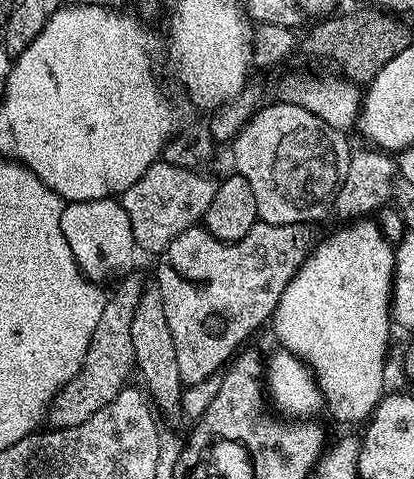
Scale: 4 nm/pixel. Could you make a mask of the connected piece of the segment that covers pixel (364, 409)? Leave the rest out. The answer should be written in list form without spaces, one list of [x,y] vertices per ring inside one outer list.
[[[358,219],[345,224],[348,226],[338,230],[321,244],[319,242],[309,252],[304,264],[301,265],[294,279],[286,287],[286,291],[282,291],[282,299],[278,299],[278,307],[274,310],[270,318],[270,329],[276,332],[276,337],[280,340],[279,348],[293,353],[293,355],[299,357],[312,370],[312,376],[315,377],[320,387],[320,392],[324,395],[327,412],[332,412],[332,417],[336,421],[345,421],[348,425],[358,424],[357,426],[367,422],[368,418],[372,416],[372,412],[376,410],[376,404],[380,401],[381,397],[385,396],[384,368],[388,365],[388,340],[392,337],[392,329],[394,330],[392,297],[396,271],[395,248],[392,243],[390,245],[379,227],[371,221],[370,219]]]

